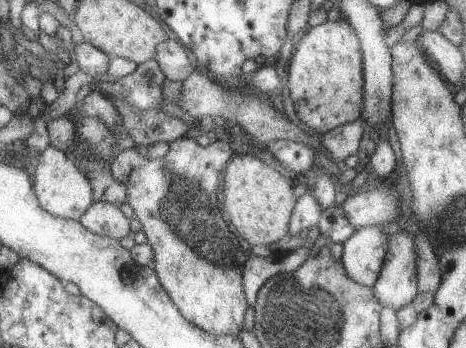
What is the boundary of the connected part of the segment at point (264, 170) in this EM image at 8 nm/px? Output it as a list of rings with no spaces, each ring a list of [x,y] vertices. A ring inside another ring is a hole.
[[[246,153],[236,156],[227,164],[223,175],[222,191],[225,193],[224,210],[229,221],[251,247],[267,246],[282,240],[290,232],[290,225],[298,198],[293,192],[292,180],[287,180],[281,172]]]

